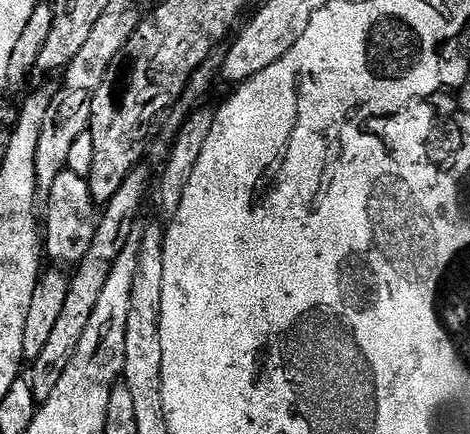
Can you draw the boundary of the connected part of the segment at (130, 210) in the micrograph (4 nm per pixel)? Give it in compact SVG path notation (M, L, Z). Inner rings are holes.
M140 162L126 177L126 181L122 181L122 189L118 189L118 193L114 193L112 200L103 208L96 224L94 241L90 241L86 257L82 257L79 263L75 264L73 271L76 272L71 272L66 305L62 305L62 314L58 316L58 322L55 323L46 346L42 348L42 353L38 353L38 357L31 360L32 372L29 374L27 372L26 380L32 387L37 404L43 405L50 397L50 393L54 393L54 385L58 385L70 357L74 357L74 349L78 349L78 341L82 341L82 329L86 329L90 313L94 313L94 305L98 305L98 296L102 293L102 289L106 289L106 279L110 276L112 263L118 259L119 253L126 245L129 233L137 222L136 214L140 211L140 202L147 193L149 196L153 179L154 171L152 175L147 162Z

